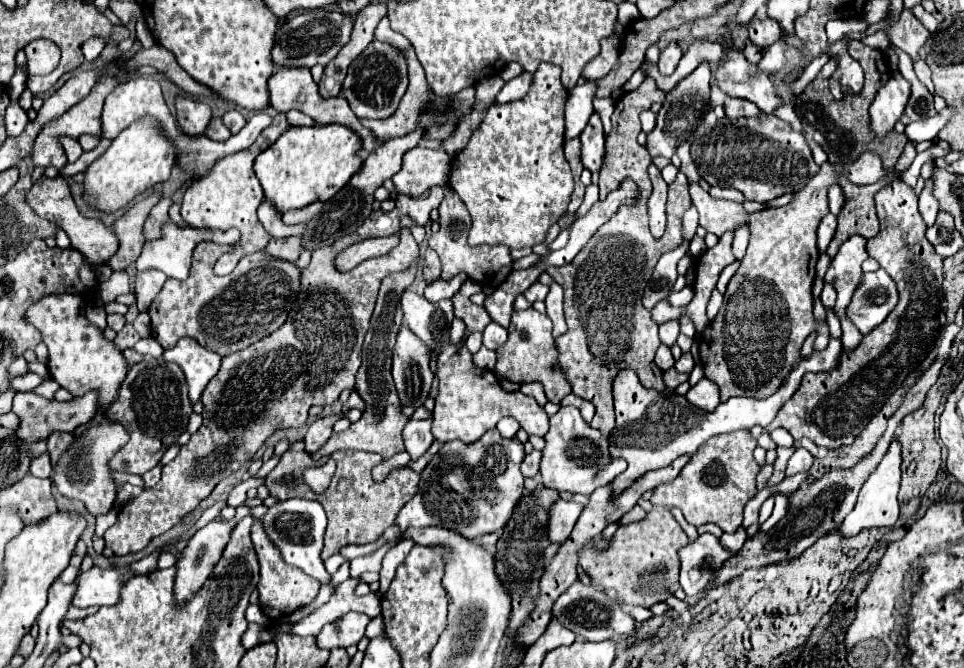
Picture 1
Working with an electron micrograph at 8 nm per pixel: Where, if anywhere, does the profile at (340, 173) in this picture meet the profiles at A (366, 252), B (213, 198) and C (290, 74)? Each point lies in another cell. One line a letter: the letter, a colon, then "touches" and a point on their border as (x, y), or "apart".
A: apart
B: touches (256, 158)
C: touches (347, 126)

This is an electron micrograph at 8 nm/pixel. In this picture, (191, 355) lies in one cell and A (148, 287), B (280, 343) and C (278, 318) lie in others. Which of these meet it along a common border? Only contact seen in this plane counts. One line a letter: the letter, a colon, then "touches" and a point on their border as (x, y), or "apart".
A: apart
B: touches (211, 377)
C: touches (195, 342)

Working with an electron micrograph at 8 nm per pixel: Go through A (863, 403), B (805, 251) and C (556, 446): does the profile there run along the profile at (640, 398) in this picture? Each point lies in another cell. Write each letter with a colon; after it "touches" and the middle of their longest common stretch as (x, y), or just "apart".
A: touches (800, 384)
B: touches (765, 397)
C: touches (615, 458)

